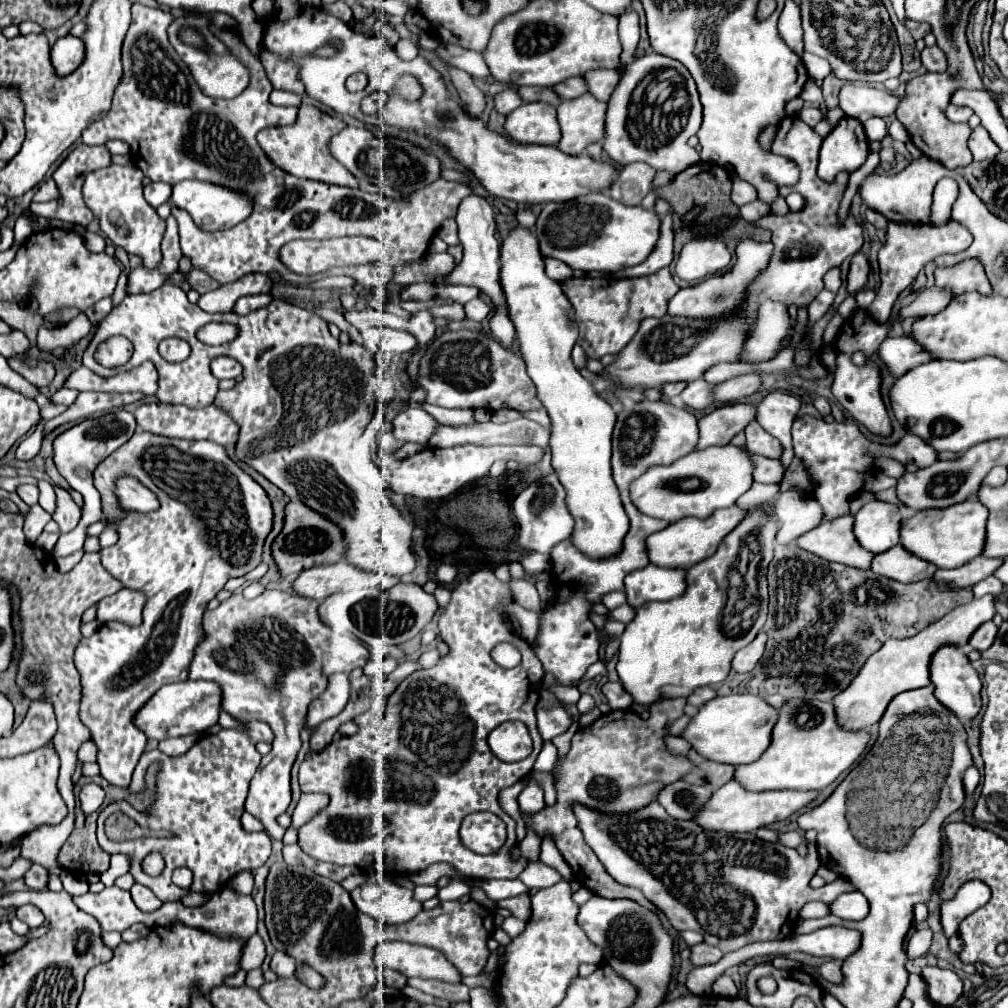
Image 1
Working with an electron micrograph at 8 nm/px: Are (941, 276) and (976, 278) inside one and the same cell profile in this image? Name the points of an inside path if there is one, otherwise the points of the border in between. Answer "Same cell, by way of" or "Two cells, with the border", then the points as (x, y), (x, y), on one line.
Same cell, by way of (959, 279)

